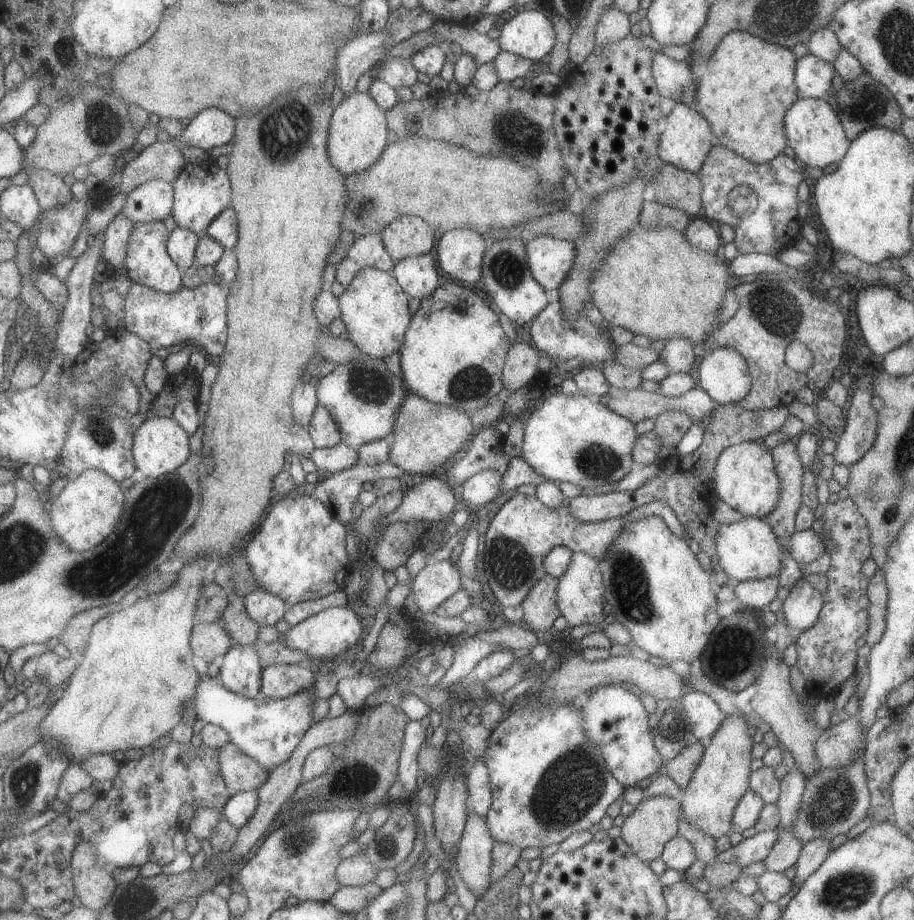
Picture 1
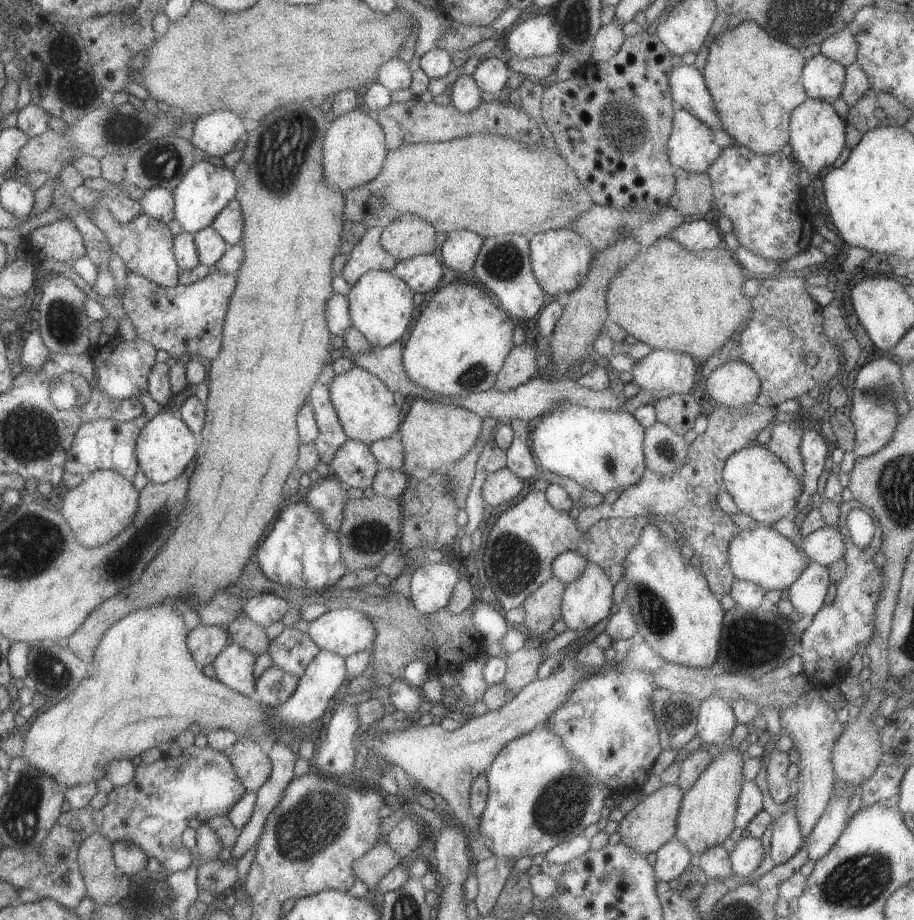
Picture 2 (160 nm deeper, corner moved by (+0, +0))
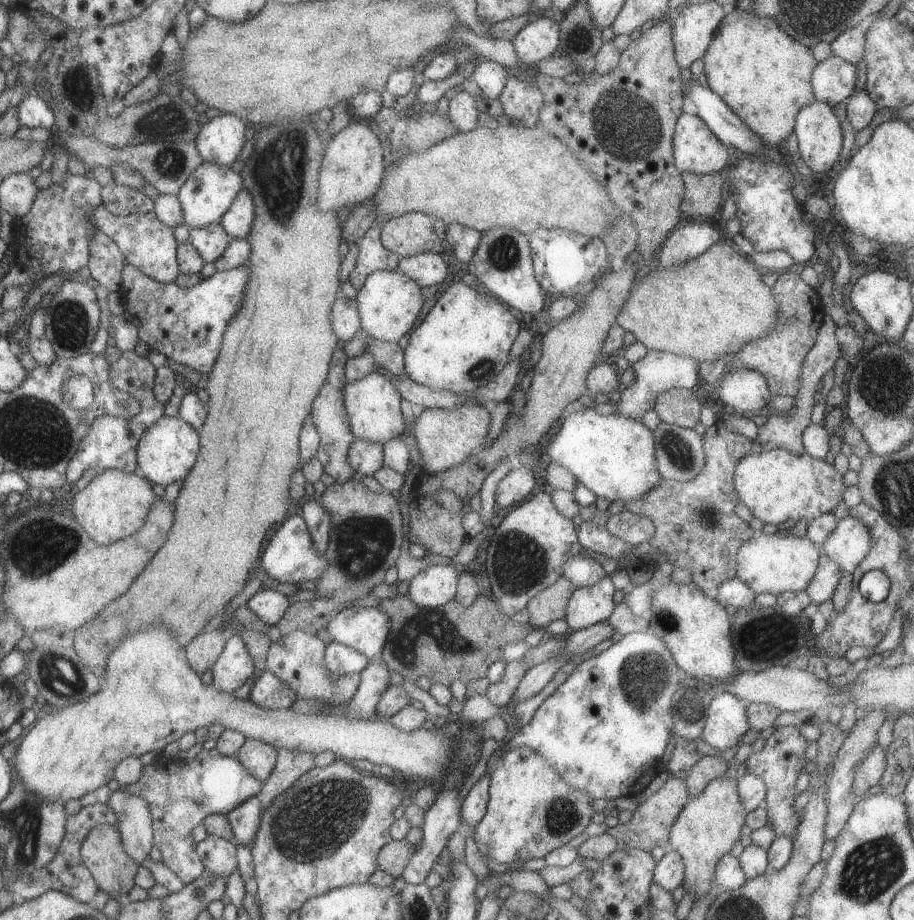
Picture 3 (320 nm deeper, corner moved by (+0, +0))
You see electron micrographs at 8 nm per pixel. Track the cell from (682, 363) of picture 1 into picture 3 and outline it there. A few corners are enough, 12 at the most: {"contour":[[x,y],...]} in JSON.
{"contour":[[647,351],[613,413],[639,421],[670,388],[691,389],[698,363]]}

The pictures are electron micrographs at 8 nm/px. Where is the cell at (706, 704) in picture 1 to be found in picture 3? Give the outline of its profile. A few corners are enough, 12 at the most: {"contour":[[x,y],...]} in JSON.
{"contour":[[716,692],[699,738],[722,752],[750,728],[747,702]]}

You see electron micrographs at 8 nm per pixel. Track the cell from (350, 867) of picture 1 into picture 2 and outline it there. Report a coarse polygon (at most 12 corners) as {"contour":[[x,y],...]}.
{"contour":[[376,842],[352,864],[371,890],[401,858]]}

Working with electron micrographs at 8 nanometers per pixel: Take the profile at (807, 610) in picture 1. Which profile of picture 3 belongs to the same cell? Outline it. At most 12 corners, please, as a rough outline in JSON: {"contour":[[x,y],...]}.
{"contour":[[821,552],[805,588],[811,602],[829,601],[842,571]]}

